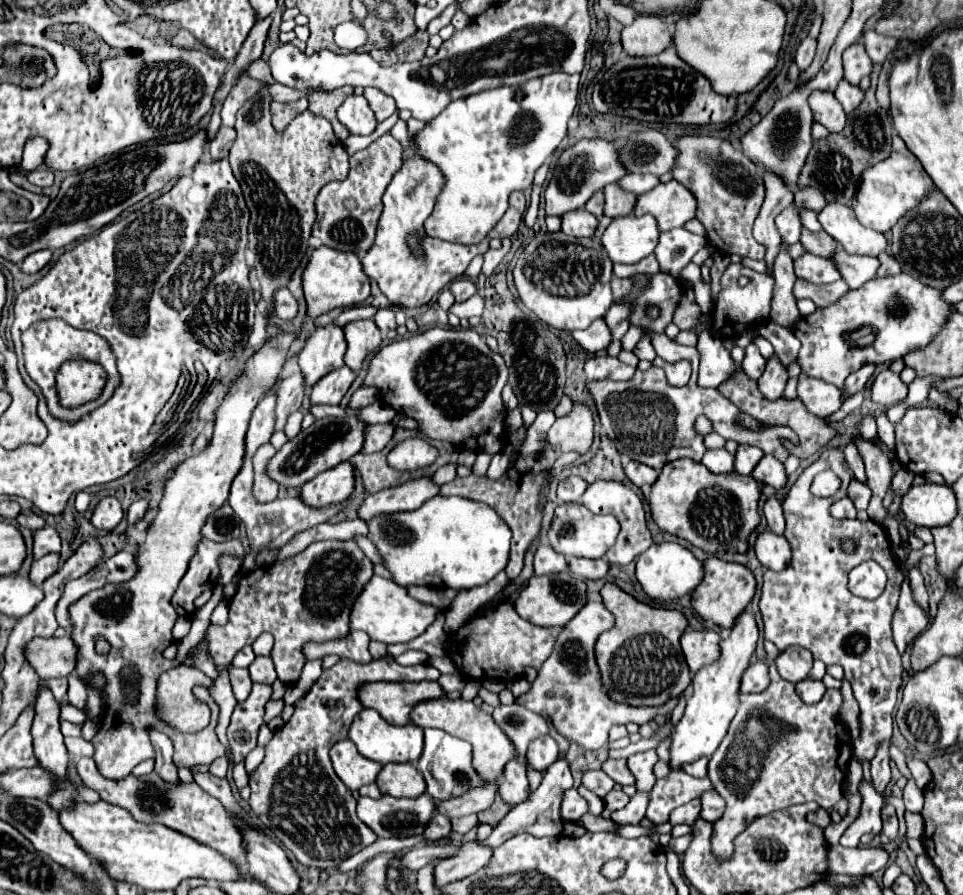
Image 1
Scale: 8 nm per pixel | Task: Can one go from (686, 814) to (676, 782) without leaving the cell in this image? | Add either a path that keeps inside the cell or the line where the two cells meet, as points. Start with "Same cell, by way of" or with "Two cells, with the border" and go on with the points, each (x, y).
Two cells, with the border (668, 822), (670, 814), (676, 808), (679, 808), (684, 804), (689, 804), (694, 798), (700, 797)

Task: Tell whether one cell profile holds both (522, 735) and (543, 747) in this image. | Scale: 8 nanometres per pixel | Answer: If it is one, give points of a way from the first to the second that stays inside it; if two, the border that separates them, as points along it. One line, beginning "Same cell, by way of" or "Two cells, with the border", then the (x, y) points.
Two cells, with the border (543, 775), (535, 768), (529, 767), (526, 756), (527, 749), (534, 740), (548, 735)

